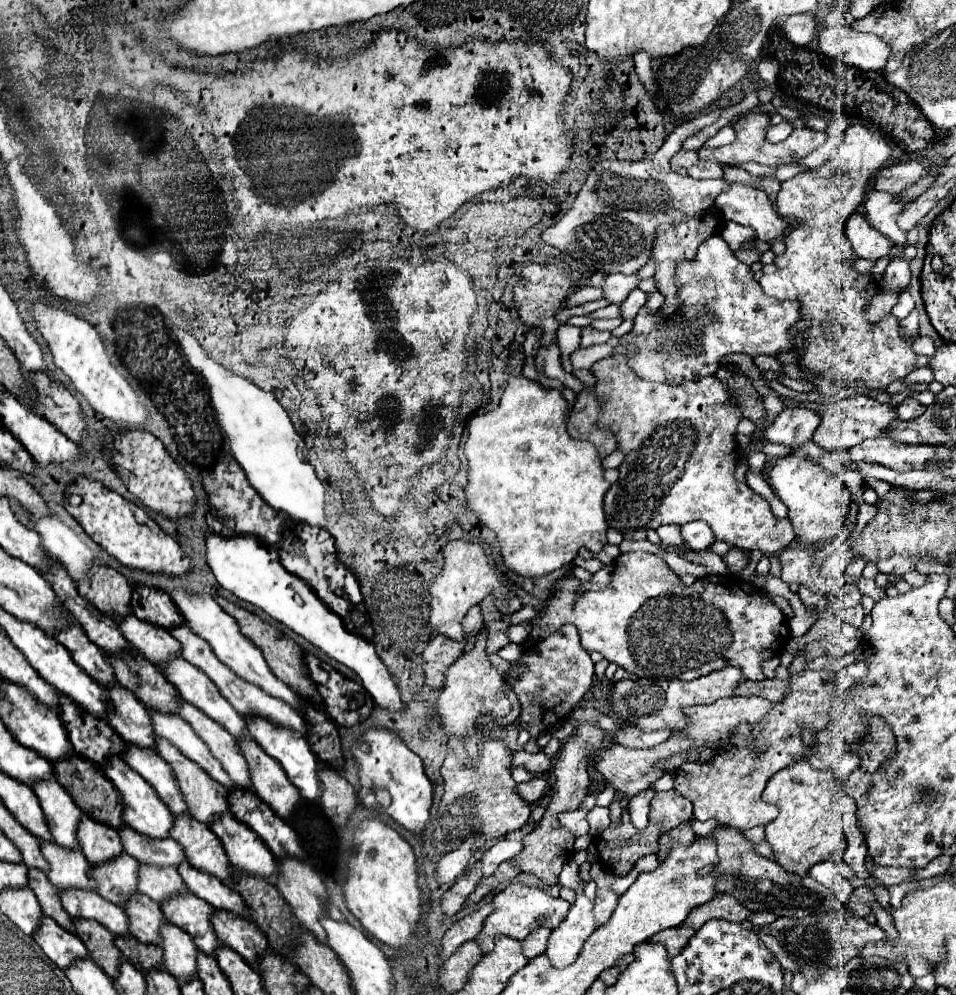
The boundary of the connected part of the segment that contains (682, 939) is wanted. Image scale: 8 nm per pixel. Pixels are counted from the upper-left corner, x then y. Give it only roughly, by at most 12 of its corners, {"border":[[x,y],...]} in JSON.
{"border":[[667,928],[651,942],[663,944],[677,956],[695,934],[693,928]]}

